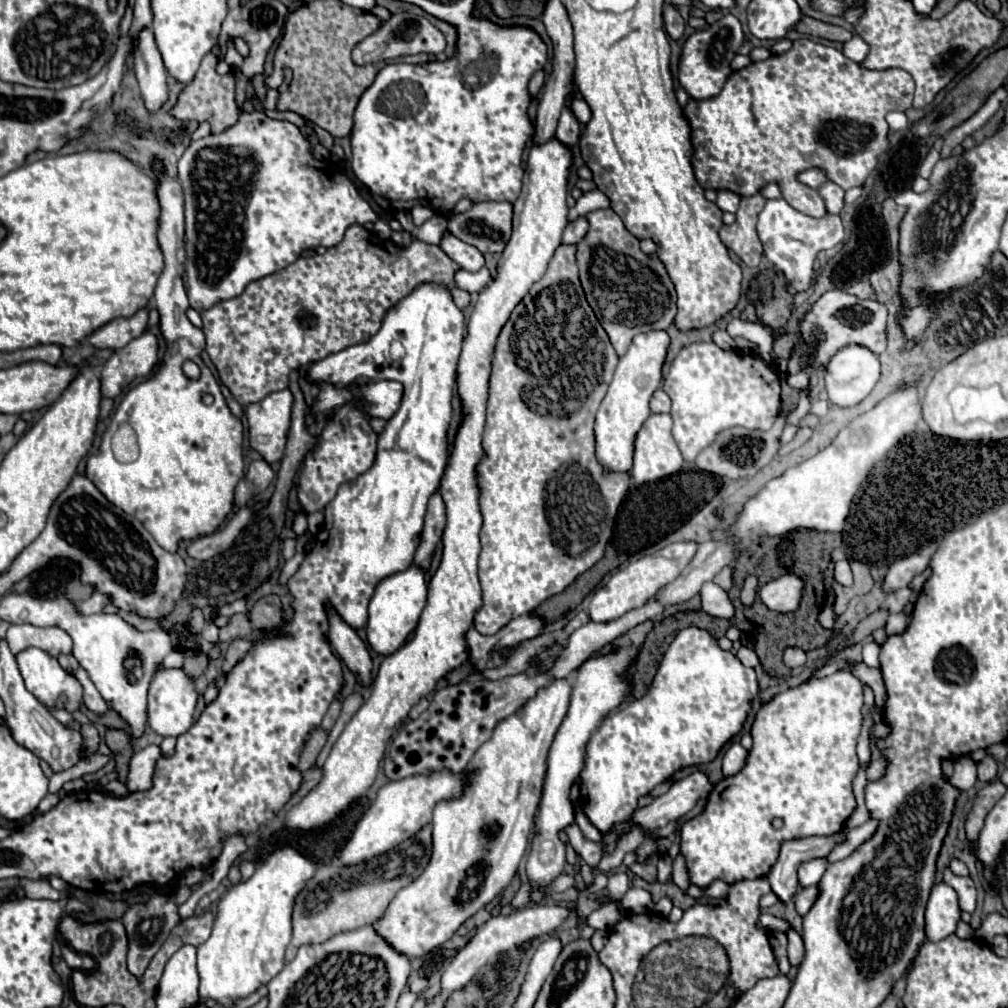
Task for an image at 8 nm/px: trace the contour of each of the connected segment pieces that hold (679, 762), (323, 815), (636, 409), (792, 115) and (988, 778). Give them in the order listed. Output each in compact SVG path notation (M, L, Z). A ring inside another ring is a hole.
M680 630L648 694L606 716L592 732L580 772L582 812L600 832L624 822L638 808L638 798L674 772L712 762L720 748L742 730L756 694L758 682L752 668L746 668L732 652L724 652L706 630Z
M556 138L542 146L532 146L528 160L526 160L526 170L524 170L524 180L522 180L522 192L518 200L514 202L514 232L512 238L508 240L500 260L498 260L498 274L494 280L480 292L478 302L474 306L474 312L470 314L468 320L468 332L464 338L460 362L458 362L458 374L456 374L456 384L458 384L458 396L462 404L462 424L456 432L454 438L454 448L448 458L448 466L444 470L444 478L440 482L438 492L442 494L442 500L446 504L446 528L442 536L442 560L436 572L432 574L428 582L428 602L426 608L420 616L420 624L416 628L416 634L410 642L406 642L398 652L386 656L380 664L378 676L372 686L372 696L362 704L362 708L354 714L354 718L346 724L344 732L340 734L338 742L334 744L328 760L324 762L324 778L320 786L310 792L298 806L294 806L288 816L286 816L286 826L288 828L300 828L300 830L314 830L320 828L328 822L332 822L344 808L350 806L356 798L366 794L366 790L372 786L380 762L384 758L386 746L392 738L392 734L400 728L400 724L406 720L408 712L418 704L420 698L428 696L430 692L436 690L436 684L454 668L460 668L466 658L468 658L468 644L466 644L466 632L474 628L474 614L482 608L482 588L478 580L478 556L480 556L480 528L482 528L482 512L480 512L480 488L478 488L478 464L484 458L484 448L482 448L482 434L484 434L484 418L486 418L486 402L488 402L488 384L490 384L490 372L492 372L492 358L494 358L494 348L498 334L502 326L508 322L508 316L516 308L516 304L528 294L530 286L542 278L546 272L546 266L556 250L556 246L562 244L562 232L568 224L568 206L566 206L566 194L568 194L568 174L572 166L572 152L562 146Z
M652 330L634 336L632 346L620 358L610 388L596 414L596 454L606 470L630 470L634 436L640 430L642 422L650 416L650 398L656 388L662 384L662 368L668 356L670 336L666 330Z
M802 38L802 40L796 40L792 44L792 48L788 52L784 52L782 56L770 56L768 60L762 60L762 62L752 62L750 66L734 72L726 86L722 88L722 92L714 98L708 98L708 100L690 100L686 106L684 106L684 114L690 122L690 128L692 128L692 146L694 146L694 156L692 156L692 166L694 166L694 174L696 174L696 180L702 188L706 190L730 190L738 196L754 196L756 192L760 192L762 186L766 186L768 182L778 182L782 186L782 196L786 198L786 202L796 208L798 212L806 214L806 216L814 216L814 218L822 218L826 216L826 204L824 200L820 200L820 194L816 190L810 190L808 186L804 184L798 184L796 182L796 174L804 168L810 168L810 166L820 166L828 172L828 178L838 184L840 188L844 190L850 190L854 186L860 186L866 182L866 178L870 176L870 172L876 168L876 162L878 162L878 156L888 148L888 124L886 124L886 114L890 110L906 110L912 106L912 100L914 100L914 90L916 90L916 84L914 84L914 78L902 70L902 68L884 68L884 70L868 70L856 62L852 62L850 58L846 58L840 50L836 48L830 48L830 46L822 46L822 44L816 44L808 38Z
M986 756L984 760L978 762L978 778L982 782L992 782L998 778L998 764L992 756Z

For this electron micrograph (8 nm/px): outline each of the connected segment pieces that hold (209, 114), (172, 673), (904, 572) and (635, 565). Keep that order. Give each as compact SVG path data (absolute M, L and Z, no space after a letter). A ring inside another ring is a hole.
M208 52L200 64L200 70L196 72L196 76L184 86L184 90L178 94L176 104L170 110L170 116L182 122L208 122L212 128L212 134L220 134L222 130L234 126L234 122L238 122L242 110L234 98L236 94L236 78L234 78L234 70L230 70L228 74L218 74L216 72L216 56L212 52Z
M158 664L148 692L148 726L160 736L184 734L194 722L196 700L198 692L194 678L190 678L190 674L186 674L184 668L164 668L162 664Z
M930 544L926 548L922 548L920 552L908 556L908 558L902 558L898 562L894 562L888 570L888 574L884 576L884 582L882 582L882 592L884 594L892 594L900 588L906 588L912 578L916 574L920 574L928 564L930 564L930 556L932 552L936 550L936 544Z
M682 540L682 542L672 542L666 548L658 550L656 554L650 556L636 556L632 560L627 560L614 570L605 582L593 593L590 602L590 618L594 622L608 622L612 618L622 616L624 612L642 606L646 600L650 600L660 588L666 584L674 582L678 574L690 564L698 550L698 542L694 540Z

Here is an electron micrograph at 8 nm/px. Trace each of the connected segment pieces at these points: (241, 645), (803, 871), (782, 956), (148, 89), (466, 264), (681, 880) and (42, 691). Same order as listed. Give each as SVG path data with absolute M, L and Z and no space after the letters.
M234 640L234 642L228 646L226 654L224 654L224 666L222 666L224 672L228 672L238 660L242 660L250 646L252 646L252 642L248 642L248 640Z
M814 858L814 860L804 862L798 868L800 886L816 886L820 882L822 874L826 872L826 868L828 868L828 860L826 858Z
M772 932L770 936L770 944L772 944L772 950L774 950L774 956L778 960L778 966L780 966L780 972L782 974L788 974L790 970L790 962L788 962L788 956L786 956L786 934L784 932Z
M142 28L138 32L132 58L134 58L134 70L136 70L136 78L138 78L146 108L154 112L162 106L162 102L168 96L168 90L166 90L168 72L162 62L162 54L156 46L152 28Z
M450 232L442 234L440 240L440 248L454 260L458 262L464 270L468 272L478 272L484 266L484 256L470 244L458 240L456 236L452 236Z
M680 854L674 858L674 876L672 876L672 880L674 880L674 884L676 884L684 894L688 892L690 882L688 882L688 874L686 874L686 868L684 868L684 858L682 858Z
M28 648L16 656L26 688L40 700L44 706L54 706L60 694L66 694L66 710L78 710L82 702L80 682L60 668L58 660L50 658L44 650Z

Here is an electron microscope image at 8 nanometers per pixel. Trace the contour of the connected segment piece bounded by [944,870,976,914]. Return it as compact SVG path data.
M950 870L944 872L944 882L950 884L956 892L958 892L958 900L960 900L960 908L964 912L974 912L976 910L976 888L972 878L968 876L956 876Z

